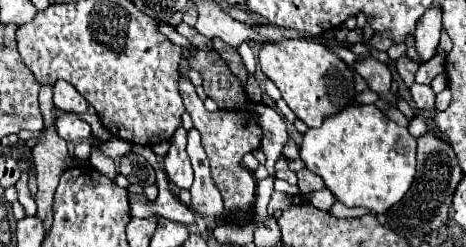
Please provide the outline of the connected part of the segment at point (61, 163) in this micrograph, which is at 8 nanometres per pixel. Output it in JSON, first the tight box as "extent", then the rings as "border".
{"extent":[31,130,73,230],"border":[[[45,130],[31,152],[33,152],[35,170],[37,166],[47,170],[47,172],[37,172],[39,192],[35,196],[35,202],[37,202],[37,218],[41,218],[45,224],[45,230],[49,230],[53,220],[53,214],[51,214],[53,194],[61,174],[73,166],[73,158],[67,152],[67,142],[61,140],[53,130]]]}

